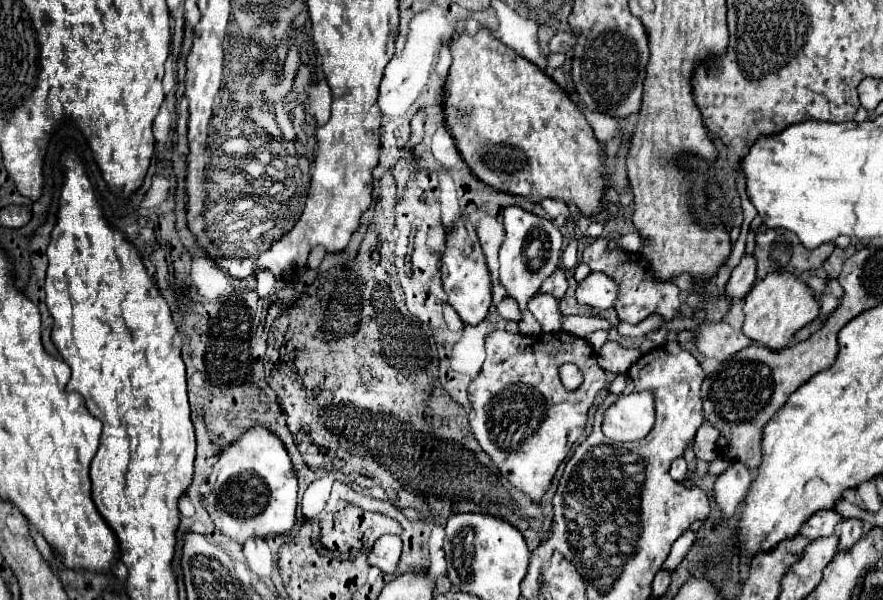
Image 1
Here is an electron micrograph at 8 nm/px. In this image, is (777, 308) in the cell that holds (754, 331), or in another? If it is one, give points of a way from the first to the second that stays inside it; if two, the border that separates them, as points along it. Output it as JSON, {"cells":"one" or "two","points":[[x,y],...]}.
{"cells":"one","points":[[770,325]]}

